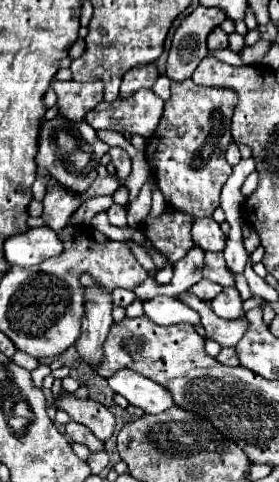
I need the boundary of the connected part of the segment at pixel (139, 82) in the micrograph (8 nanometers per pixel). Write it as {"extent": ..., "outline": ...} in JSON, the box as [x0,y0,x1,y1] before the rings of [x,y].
{"extent":[120,64,158,100],"outline":[[[154,64],[136,66],[134,70],[124,74],[122,86],[120,86],[120,98],[126,100],[126,98],[130,98],[140,88],[152,88],[156,78],[158,78],[158,70],[156,70]]]}

